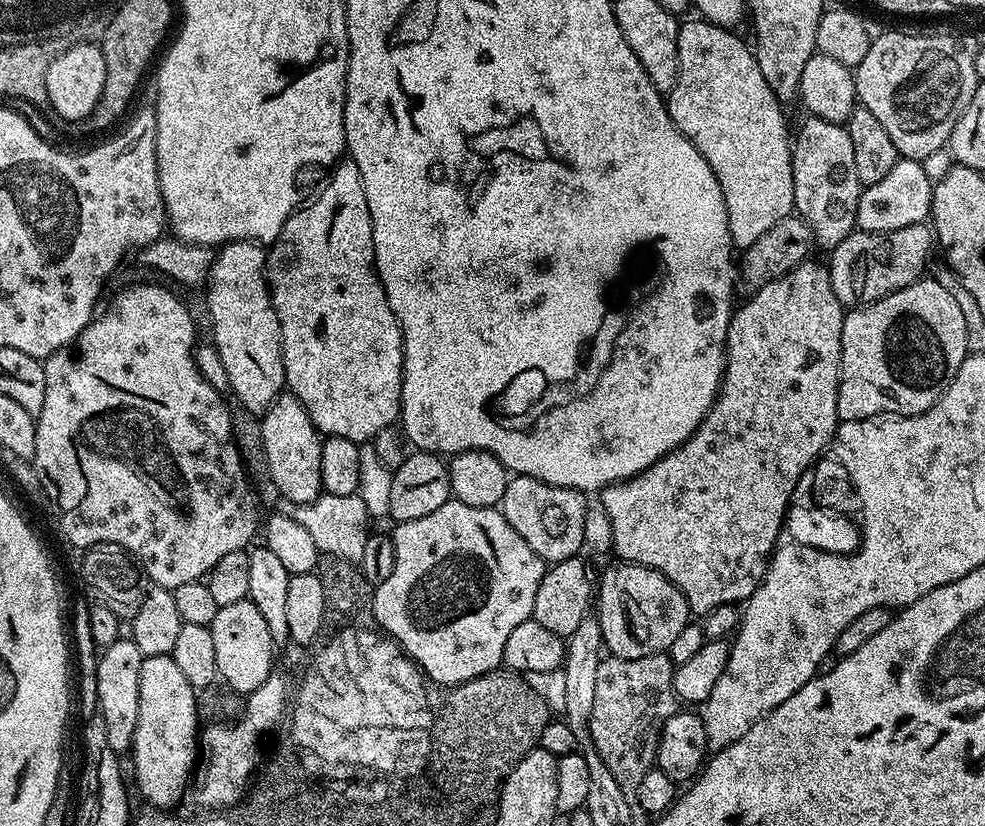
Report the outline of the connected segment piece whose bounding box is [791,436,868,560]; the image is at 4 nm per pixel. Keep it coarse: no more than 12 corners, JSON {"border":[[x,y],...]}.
{"border":[[833,436],[792,492],[795,508],[856,526],[856,560],[868,548],[868,504]]}

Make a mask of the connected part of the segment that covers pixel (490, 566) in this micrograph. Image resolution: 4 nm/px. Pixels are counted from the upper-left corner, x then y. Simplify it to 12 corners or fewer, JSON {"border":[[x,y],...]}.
{"border":[[499,507],[390,532],[376,621],[438,685],[497,671],[546,571]]}

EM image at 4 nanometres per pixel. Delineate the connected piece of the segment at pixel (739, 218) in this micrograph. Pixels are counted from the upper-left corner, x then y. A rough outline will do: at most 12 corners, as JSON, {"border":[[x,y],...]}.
{"border":[[685,19],[667,93],[737,249],[794,212],[785,109],[735,31]]}

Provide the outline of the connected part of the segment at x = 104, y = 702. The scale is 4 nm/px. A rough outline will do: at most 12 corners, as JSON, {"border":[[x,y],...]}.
{"border":[[115,640],[96,664],[98,714],[110,750],[124,754],[138,726],[144,655]]}

